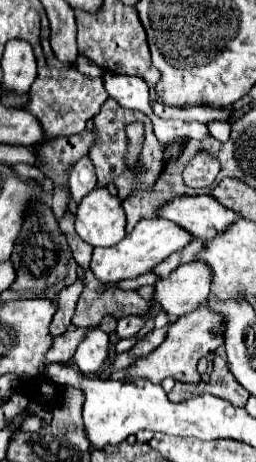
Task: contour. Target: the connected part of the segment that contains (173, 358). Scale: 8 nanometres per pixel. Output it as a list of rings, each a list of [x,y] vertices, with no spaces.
[[[201,306],[199,310],[193,310],[191,314],[179,316],[171,324],[165,342],[155,352],[139,358],[129,368],[129,378],[147,376],[153,384],[161,384],[165,378],[173,378],[175,382],[199,383],[201,376],[197,371],[197,360],[215,352],[217,348],[221,348],[223,342],[225,342],[223,338],[225,338],[225,320],[223,320],[223,316],[211,312],[207,306]]]

